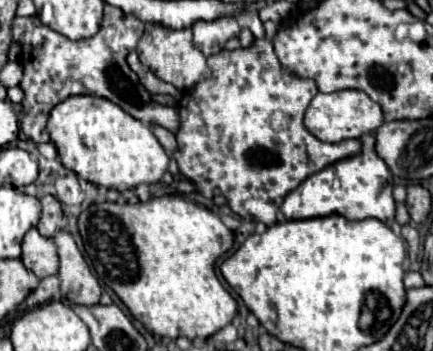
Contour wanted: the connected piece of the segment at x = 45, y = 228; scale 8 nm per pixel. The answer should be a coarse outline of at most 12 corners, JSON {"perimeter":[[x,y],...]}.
{"perimeter":[[44,196],[40,234],[52,238],[66,230],[68,222],[62,204],[54,196]]}

